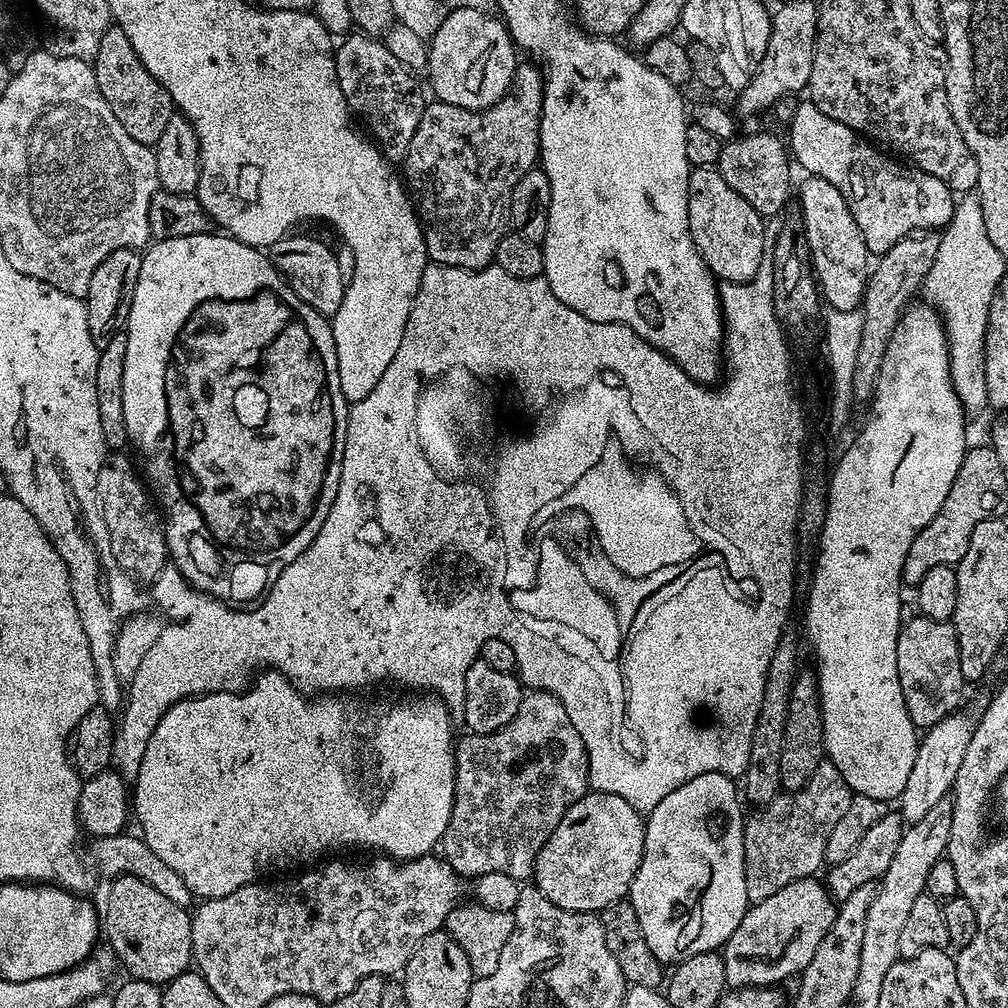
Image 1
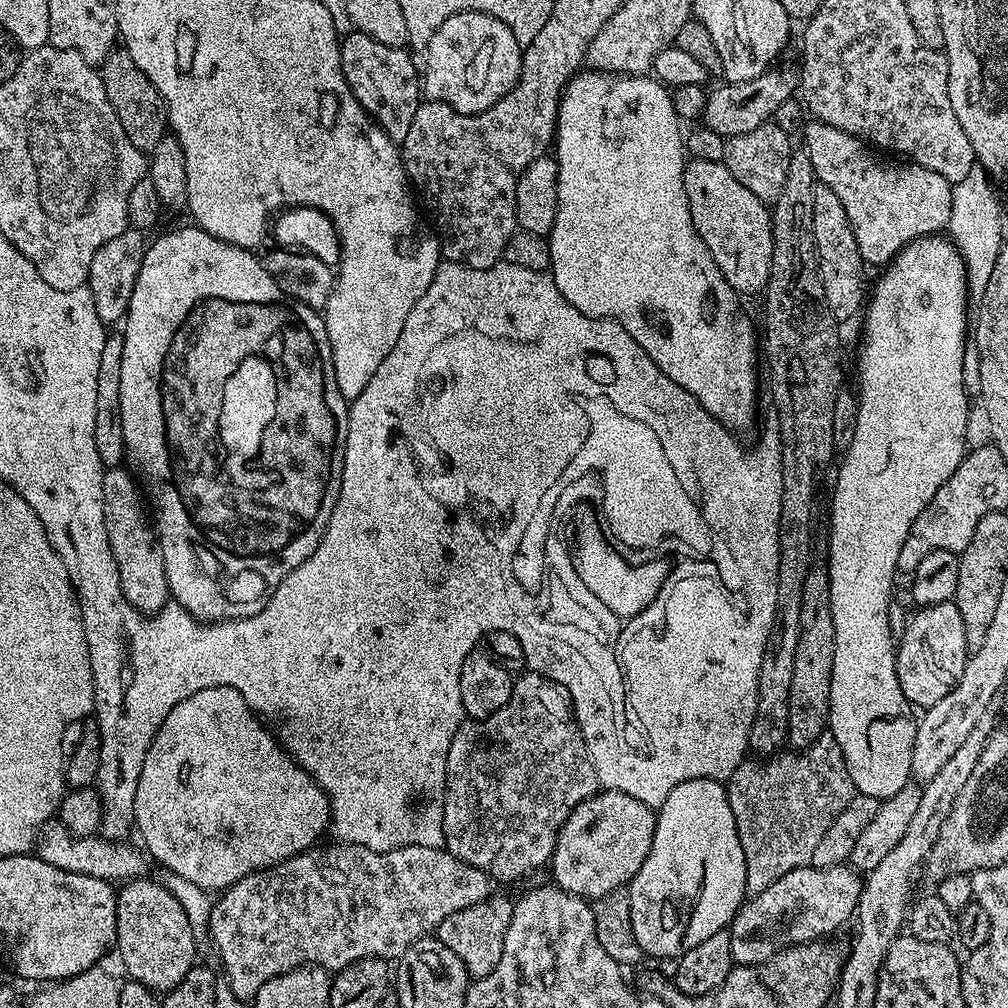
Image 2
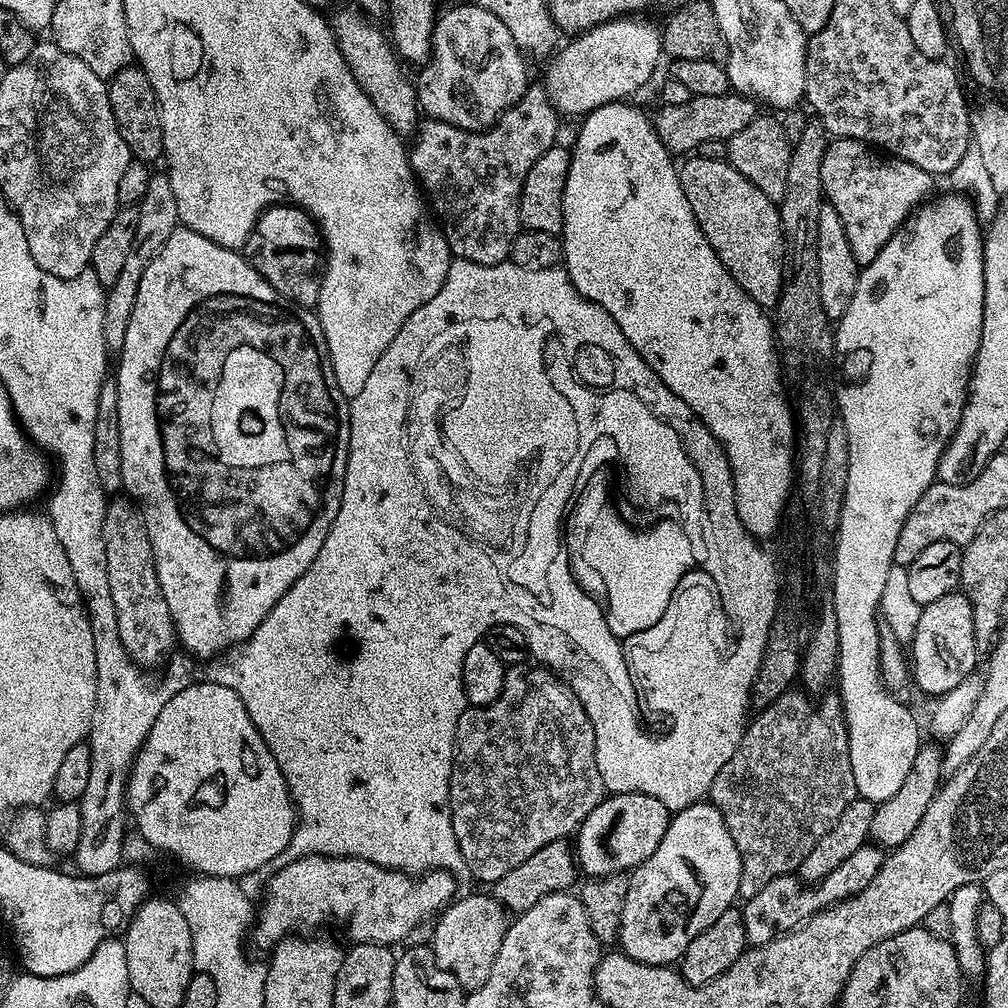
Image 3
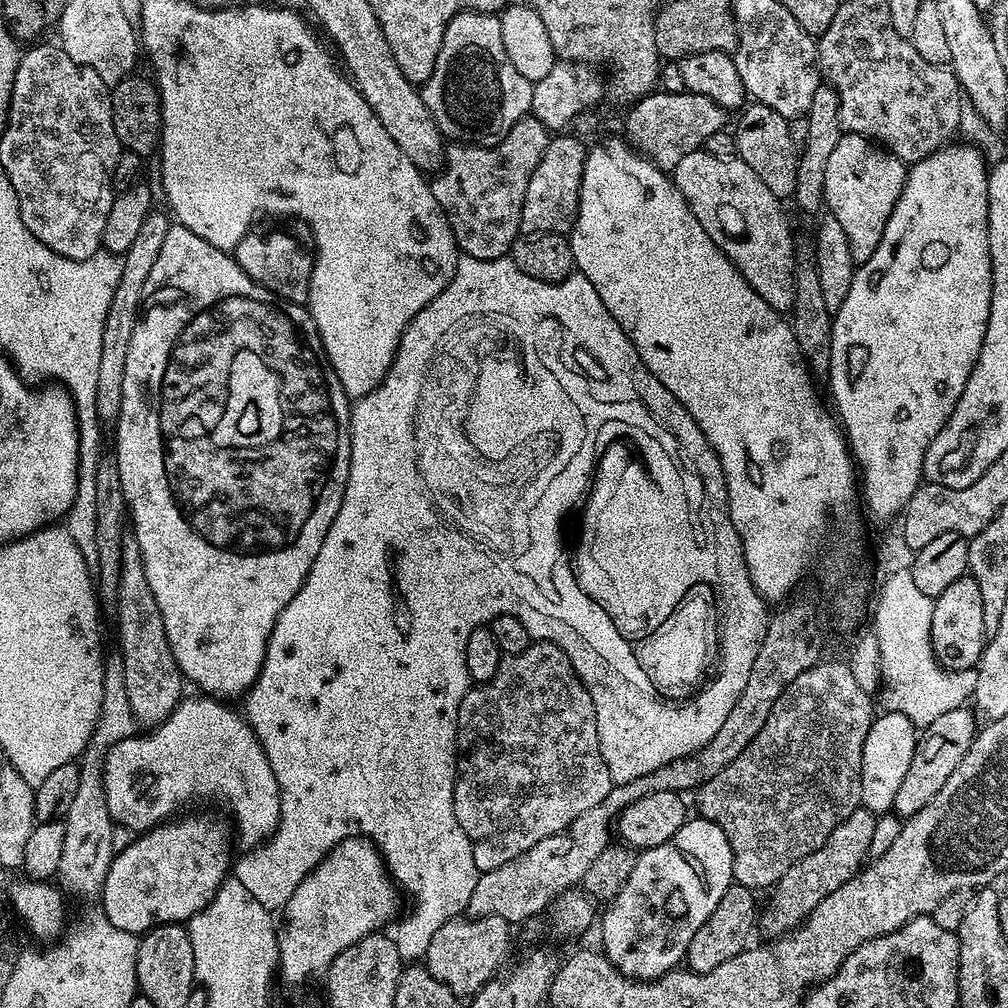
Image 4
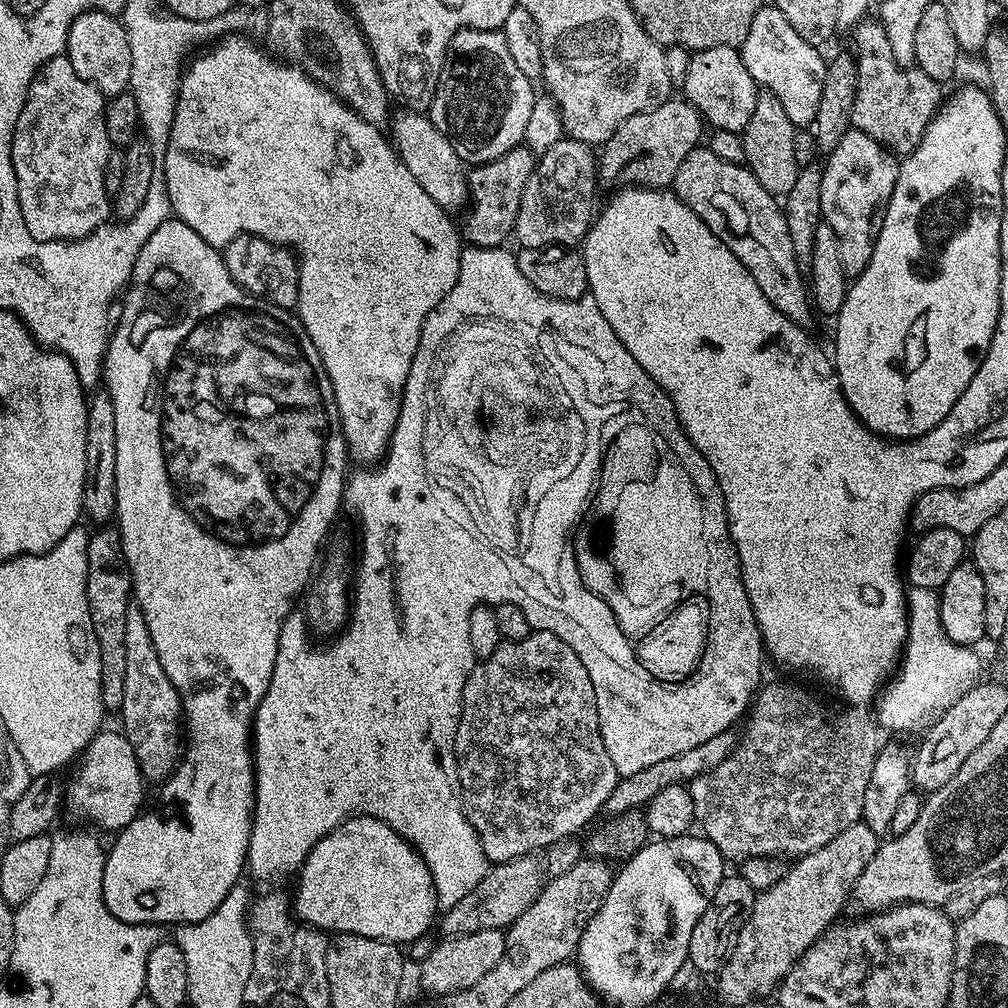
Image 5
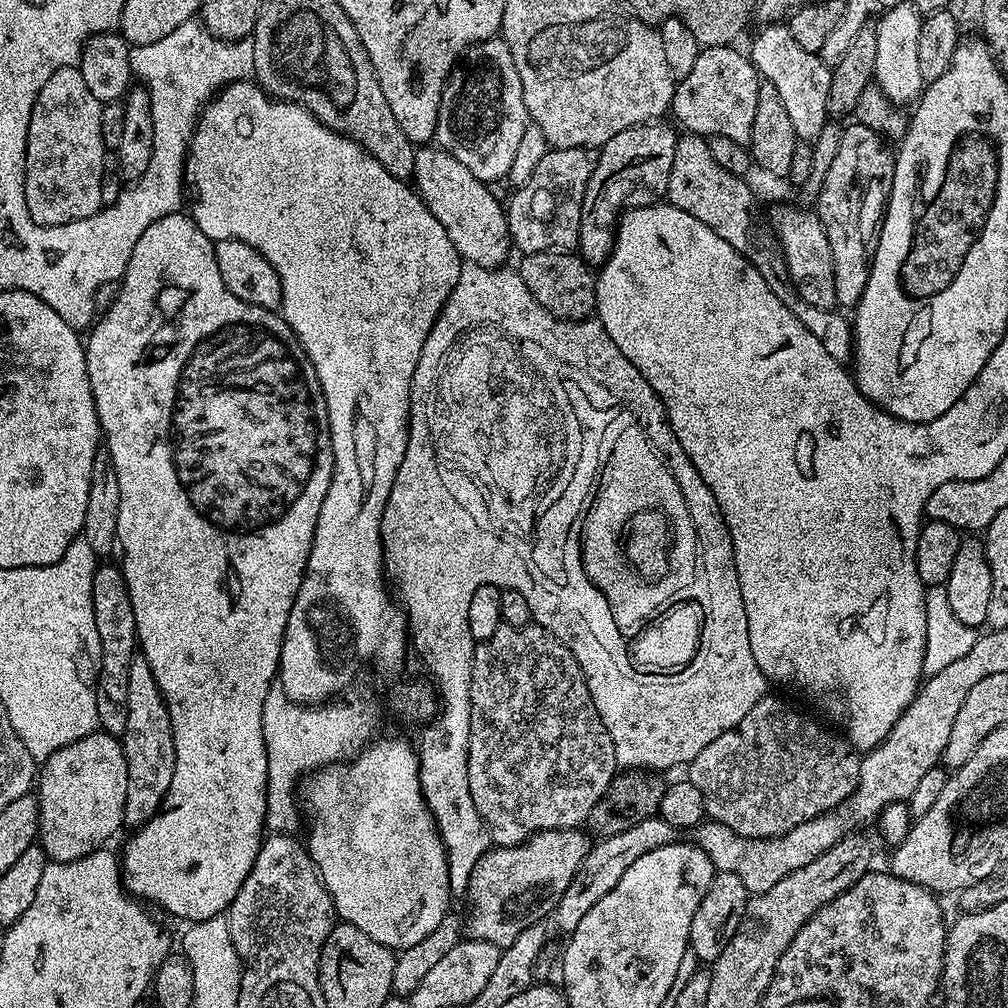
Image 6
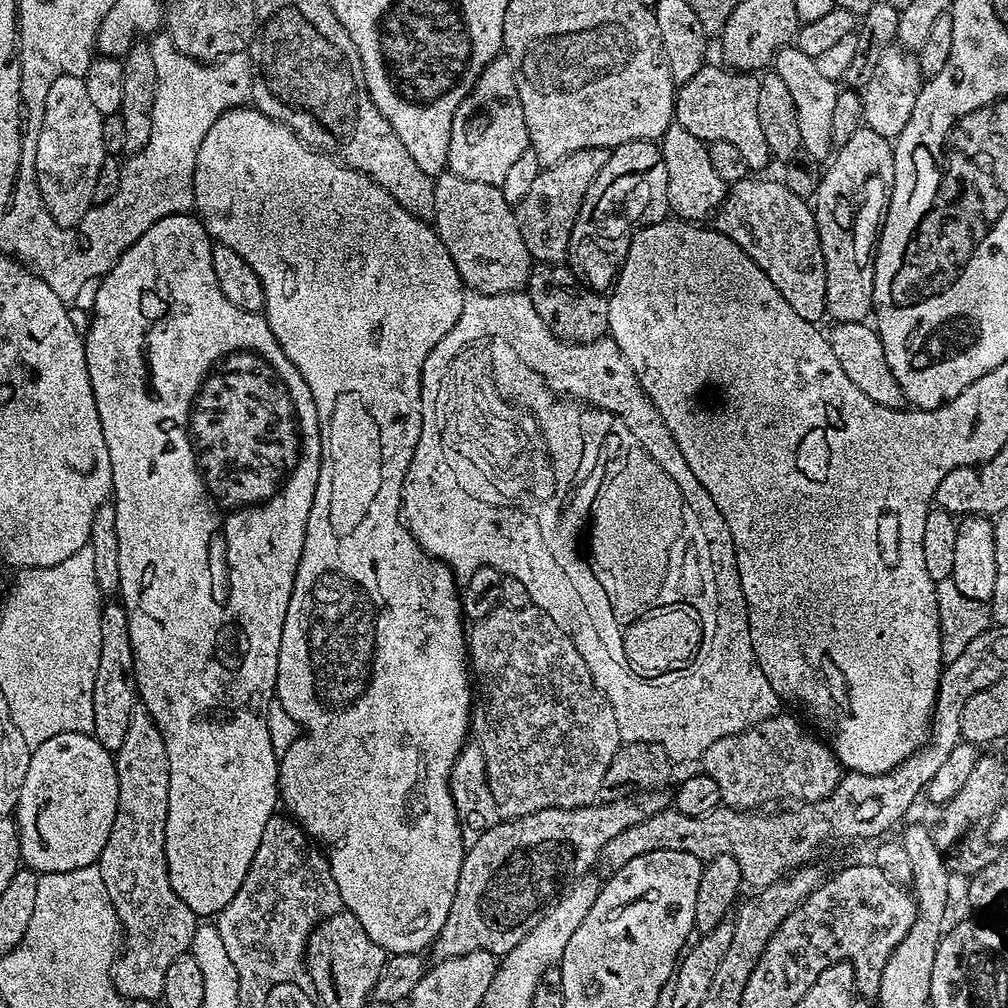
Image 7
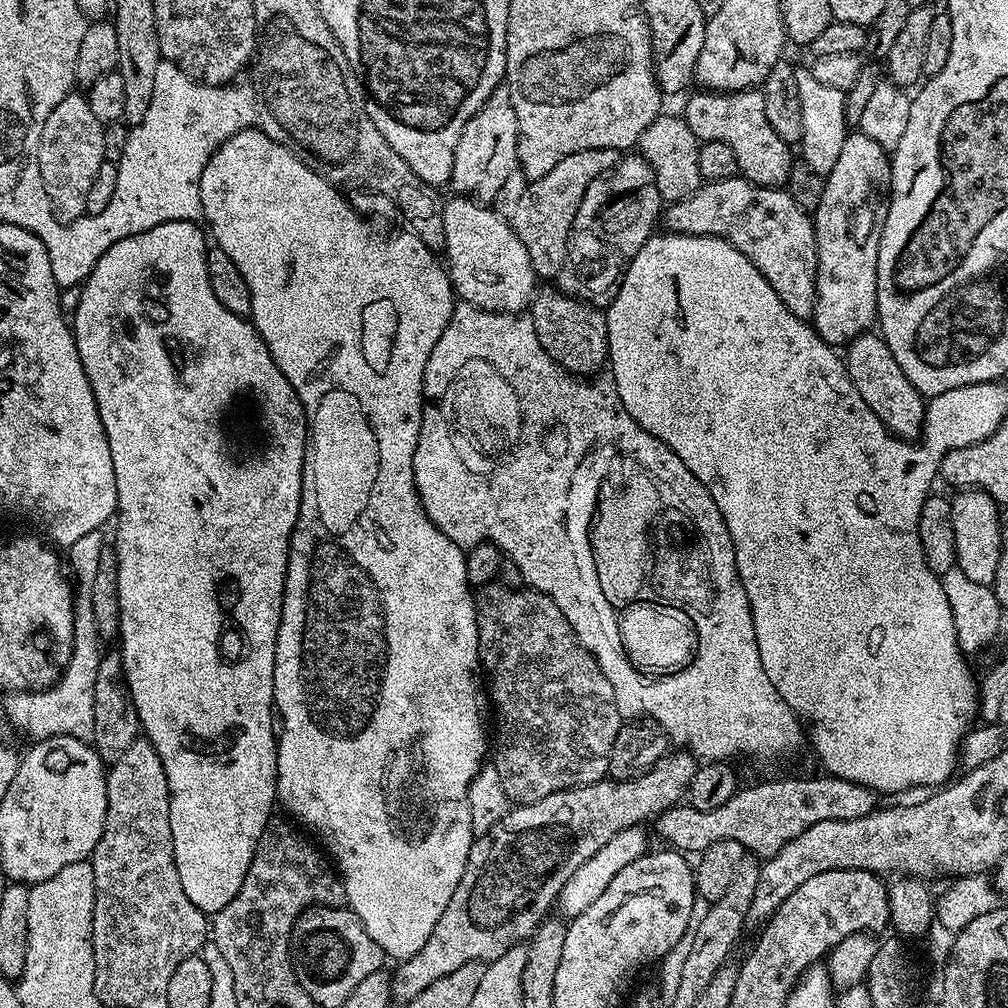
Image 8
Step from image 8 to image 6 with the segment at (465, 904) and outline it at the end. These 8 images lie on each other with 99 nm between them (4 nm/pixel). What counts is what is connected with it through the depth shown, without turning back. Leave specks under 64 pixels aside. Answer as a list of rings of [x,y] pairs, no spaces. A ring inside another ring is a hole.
[[[555,828],[545,832],[536,832],[529,840],[514,844],[509,848],[489,847],[483,858],[474,866],[474,874],[470,874],[470,882],[466,899],[468,899],[468,920],[466,916],[466,932],[473,940],[490,942],[500,949],[508,948],[530,926],[541,923],[555,913],[560,904],[562,894],[566,894],[566,886],[576,876],[578,866],[582,866],[582,858],[586,858],[590,847],[590,836],[580,828]]]

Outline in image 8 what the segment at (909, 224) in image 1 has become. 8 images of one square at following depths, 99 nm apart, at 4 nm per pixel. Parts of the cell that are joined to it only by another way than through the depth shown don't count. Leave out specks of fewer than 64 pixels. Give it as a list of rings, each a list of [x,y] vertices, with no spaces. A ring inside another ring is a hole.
[[[858,130],[849,131],[848,137],[842,142],[842,154],[838,154],[838,162],[834,162],[834,170],[830,170],[830,174],[823,181],[824,189],[822,190],[822,198],[814,213],[814,227],[816,230],[816,257],[818,258],[818,266],[816,267],[816,305],[814,306],[814,314],[810,321],[816,333],[820,335],[824,341],[833,346],[847,346],[855,336],[869,331],[877,323],[876,303],[878,302],[878,250],[880,249],[880,232],[884,229],[884,214],[886,211],[886,192],[880,187],[885,187],[886,182],[892,179],[892,161],[889,153],[882,146],[878,146],[878,142],[874,142],[874,138],[866,138],[866,134],[862,134]]]

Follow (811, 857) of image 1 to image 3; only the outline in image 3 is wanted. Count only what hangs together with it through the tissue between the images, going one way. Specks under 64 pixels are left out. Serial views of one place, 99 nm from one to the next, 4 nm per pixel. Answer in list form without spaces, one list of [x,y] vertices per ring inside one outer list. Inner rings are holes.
[[[789,690],[773,704],[759,713],[756,721],[745,727],[740,748],[718,770],[714,782],[708,787],[707,799],[722,814],[738,846],[742,862],[740,871],[741,901],[754,898],[766,882],[795,873],[806,854],[818,846],[822,834],[826,834],[842,818],[842,814],[858,798],[854,786],[854,770],[850,770],[850,742],[848,727],[844,721],[844,705],[839,695],[824,696],[817,704],[811,704],[803,691]]]

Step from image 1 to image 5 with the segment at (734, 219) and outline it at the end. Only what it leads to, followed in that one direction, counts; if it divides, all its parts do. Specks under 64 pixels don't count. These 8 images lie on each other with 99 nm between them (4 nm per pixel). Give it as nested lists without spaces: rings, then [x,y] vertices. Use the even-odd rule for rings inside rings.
[[[701,146],[682,158],[671,191],[694,210],[694,214],[698,214],[698,218],[702,218],[702,222],[706,222],[713,234],[728,247],[730,254],[750,270],[754,282],[758,282],[762,294],[770,298],[776,309],[795,324],[808,326],[814,304],[805,273],[798,270],[794,258],[794,242],[790,242],[781,201],[768,193],[751,170],[744,164],[722,162],[722,158],[714,155],[707,146]]]

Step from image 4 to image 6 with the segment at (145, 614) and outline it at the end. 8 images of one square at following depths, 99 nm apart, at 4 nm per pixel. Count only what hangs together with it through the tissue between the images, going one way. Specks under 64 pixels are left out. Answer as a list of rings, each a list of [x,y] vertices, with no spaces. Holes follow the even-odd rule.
[[[137,654],[130,662],[130,683],[126,702],[126,731],[122,737],[126,758],[126,806],[124,824],[135,830],[143,826],[160,809],[166,790],[170,790],[170,778],[174,778],[174,738],[168,708],[164,704],[154,674],[143,656]]]

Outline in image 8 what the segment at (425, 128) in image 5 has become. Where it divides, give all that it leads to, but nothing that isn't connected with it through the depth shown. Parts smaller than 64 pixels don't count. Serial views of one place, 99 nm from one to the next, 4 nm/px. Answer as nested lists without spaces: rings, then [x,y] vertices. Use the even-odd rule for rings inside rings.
[[[462,195],[452,199],[456,200],[449,199],[444,206],[446,238],[442,252],[446,257],[446,267],[448,277],[452,280],[453,293],[463,303],[473,304],[474,307],[487,312],[523,313],[531,305],[532,297],[538,288],[538,277],[534,266],[530,266],[530,254],[526,254],[526,246],[522,246],[511,223],[497,214],[495,208]]]

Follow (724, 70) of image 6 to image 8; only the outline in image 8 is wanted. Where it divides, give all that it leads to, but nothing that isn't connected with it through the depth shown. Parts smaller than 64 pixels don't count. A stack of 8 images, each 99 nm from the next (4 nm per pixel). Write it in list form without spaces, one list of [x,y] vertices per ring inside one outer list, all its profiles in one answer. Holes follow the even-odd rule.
[[[696,90],[696,93],[684,104],[682,115],[686,126],[696,135],[697,140],[717,140],[726,142],[738,158],[739,175],[752,184],[761,184],[767,188],[779,188],[787,185],[788,176],[794,165],[793,149],[770,126],[766,118],[766,102],[760,90],[747,92],[714,92]]]

